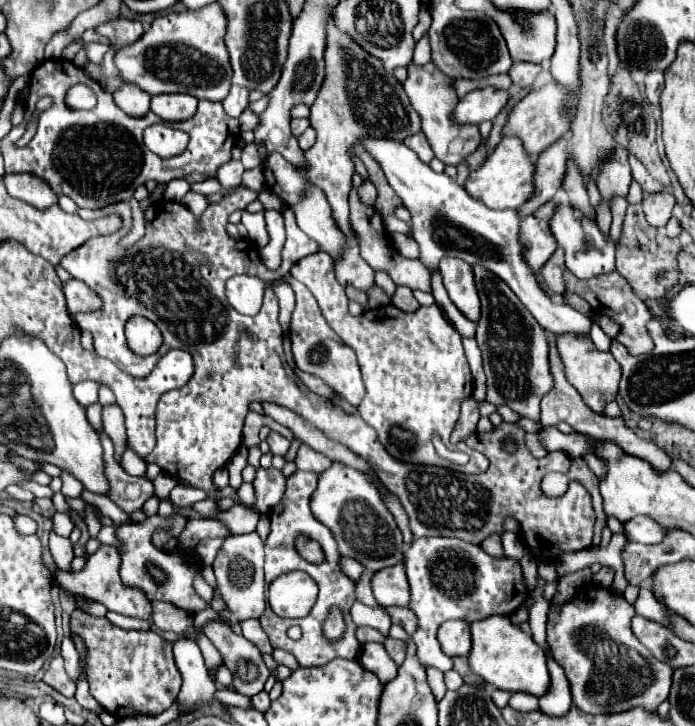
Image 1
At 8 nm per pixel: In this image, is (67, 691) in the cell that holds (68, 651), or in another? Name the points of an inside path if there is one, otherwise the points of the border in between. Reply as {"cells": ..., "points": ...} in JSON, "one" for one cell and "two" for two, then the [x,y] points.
{"cells":"two","points":[[61,655],[62,659],[64,660],[65,668],[68,672],[68,675],[72,678],[72,681],[76,682]]}

